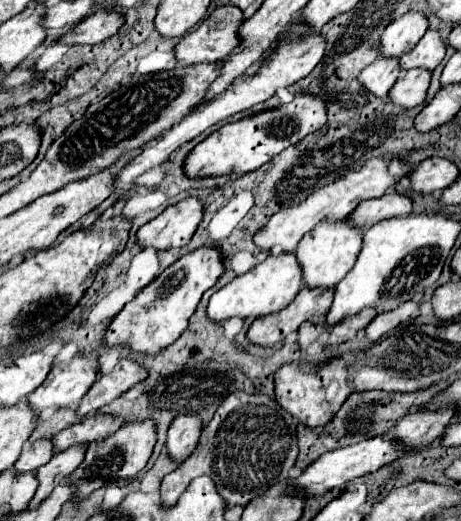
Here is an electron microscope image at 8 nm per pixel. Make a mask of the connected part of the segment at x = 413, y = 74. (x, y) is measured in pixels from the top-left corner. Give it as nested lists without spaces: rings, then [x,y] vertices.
[[[411,70],[409,74],[401,76],[395,82],[395,86],[389,90],[391,102],[405,110],[411,110],[423,104],[427,88],[429,88],[429,78],[431,74],[425,74],[425,70]]]

